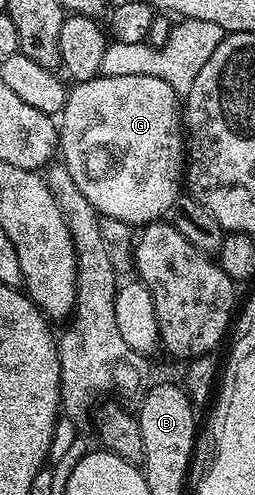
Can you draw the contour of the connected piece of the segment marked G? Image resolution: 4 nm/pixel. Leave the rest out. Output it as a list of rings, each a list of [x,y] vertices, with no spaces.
[[[99,74],[83,83],[74,83],[69,88],[66,104],[60,113],[60,159],[65,163],[68,173],[72,173],[72,181],[76,181],[80,193],[88,197],[88,201],[98,211],[99,216],[107,220],[115,219],[118,223],[131,223],[134,229],[159,222],[175,210],[184,191],[184,172],[188,159],[184,154],[184,115],[180,110],[180,97],[172,89],[172,85],[168,85],[168,81],[160,81],[160,77],[108,77]]]

